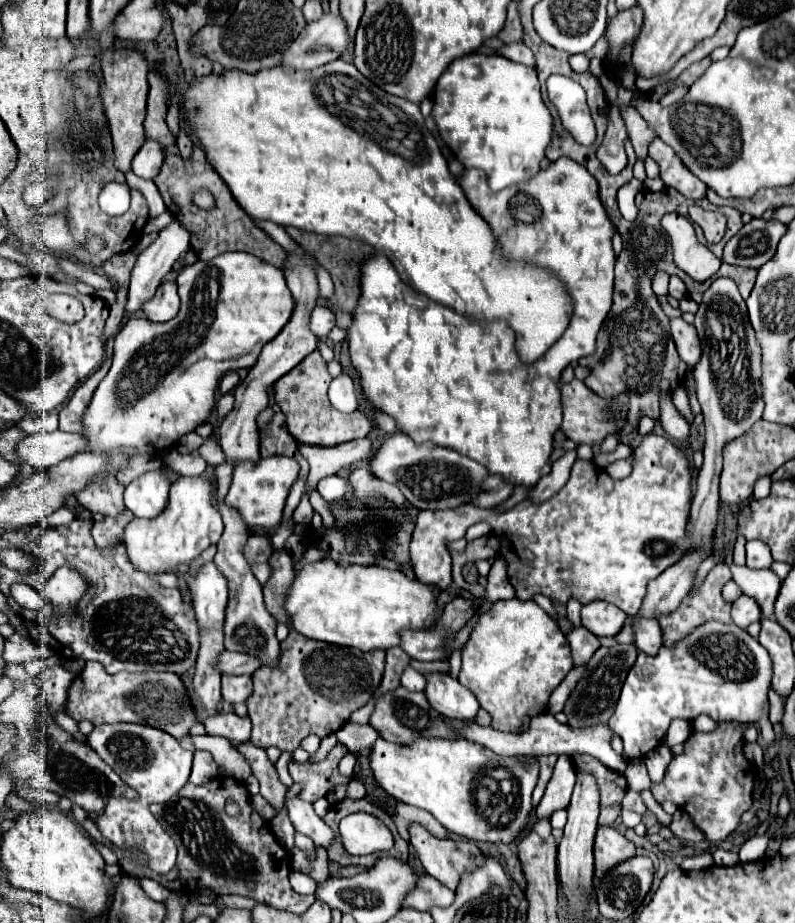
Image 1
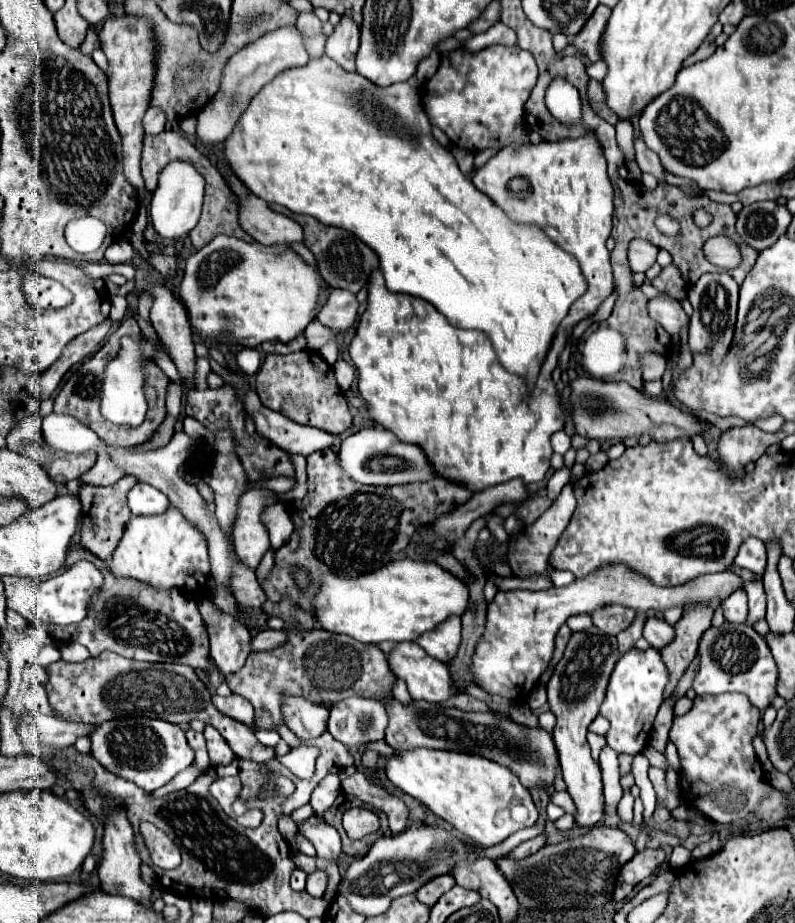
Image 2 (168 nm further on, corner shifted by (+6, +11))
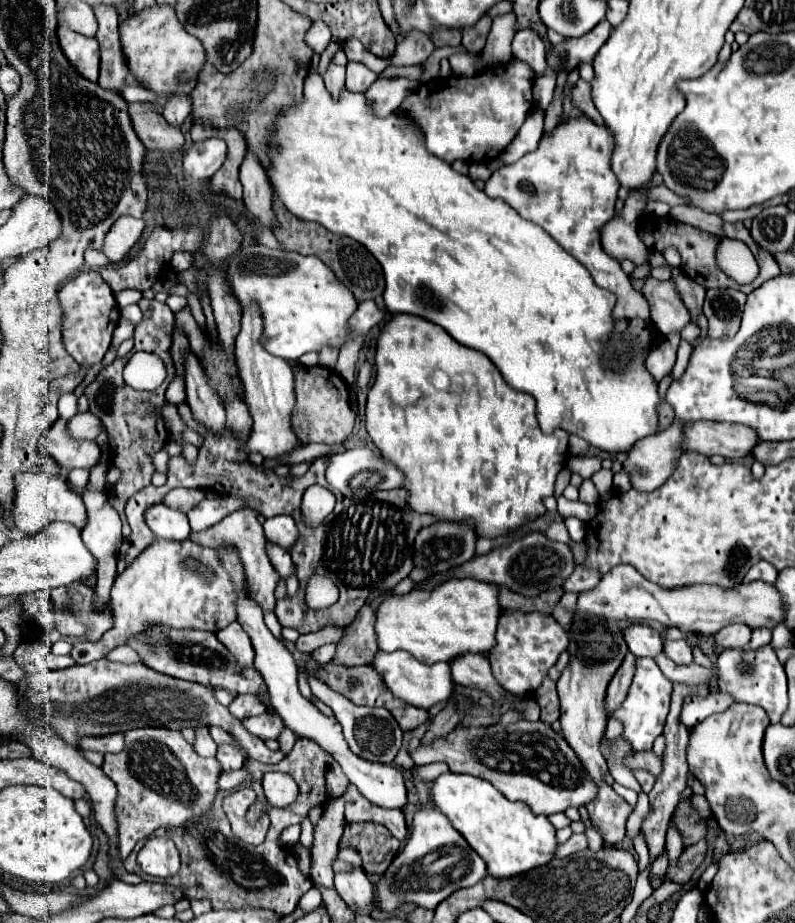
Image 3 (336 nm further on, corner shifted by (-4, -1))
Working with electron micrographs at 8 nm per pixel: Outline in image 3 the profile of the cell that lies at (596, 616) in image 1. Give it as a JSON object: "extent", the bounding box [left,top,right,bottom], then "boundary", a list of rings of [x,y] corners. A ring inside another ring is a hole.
{"extent":[623,625,663,657],"boundary":[[[629,625],[623,629],[623,639],[629,647],[629,651],[637,657],[655,657],[657,653],[661,653],[663,649],[663,639],[661,635],[651,629],[649,625]]]}

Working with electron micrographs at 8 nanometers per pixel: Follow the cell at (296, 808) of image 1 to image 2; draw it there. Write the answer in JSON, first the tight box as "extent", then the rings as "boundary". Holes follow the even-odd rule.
{"extent":[299,815,341,861],"boundary":[[[317,815],[303,821],[299,825],[299,831],[315,845],[317,857],[327,859],[327,861],[337,861],[339,859],[339,855],[341,855],[341,837],[331,825],[323,823]]]}

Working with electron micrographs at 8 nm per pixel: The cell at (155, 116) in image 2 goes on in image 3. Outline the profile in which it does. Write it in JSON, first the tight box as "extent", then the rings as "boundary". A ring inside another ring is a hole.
{"extent":[163,95,191,127],"boundary":[[[177,95],[175,99],[171,99],[171,103],[163,109],[163,117],[169,125],[175,125],[179,127],[187,115],[191,113],[191,99],[189,95]]]}

